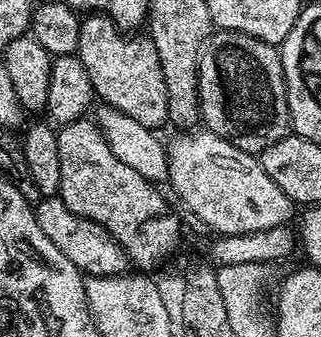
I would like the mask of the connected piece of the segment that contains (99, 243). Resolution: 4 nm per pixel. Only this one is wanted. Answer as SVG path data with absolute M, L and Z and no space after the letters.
M58 196L53 198L40 197L39 201L34 203L35 219L37 225L41 228L41 232L45 232L46 238L56 246L61 248L61 253L69 259L84 276L113 276L114 274L126 275L129 270L127 254L118 242L113 240L113 236L105 228L101 228L101 224L97 224L88 218L77 216L77 212L69 212L69 208L65 208L65 204Z

